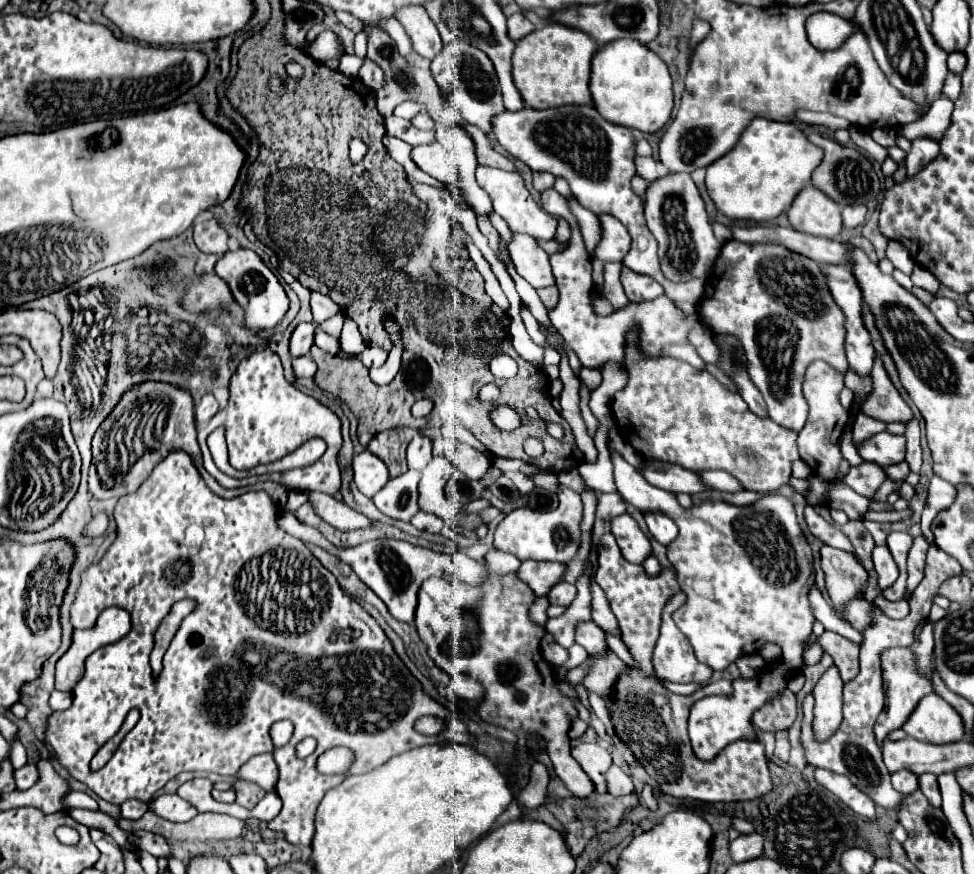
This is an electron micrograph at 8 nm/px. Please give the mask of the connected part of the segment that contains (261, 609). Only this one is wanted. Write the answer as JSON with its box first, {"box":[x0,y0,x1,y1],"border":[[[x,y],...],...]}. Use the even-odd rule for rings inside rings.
{"box":[45,451,445,845],"border":[[[173,451],[173,453],[169,453],[169,455],[153,469],[153,473],[149,475],[149,479],[147,479],[135,493],[123,495],[123,497],[117,501],[115,511],[113,511],[113,517],[115,517],[115,523],[117,523],[117,539],[113,541],[113,545],[107,549],[107,553],[103,555],[103,559],[101,559],[99,563],[89,565],[89,567],[81,573],[81,583],[79,583],[79,589],[77,589],[75,599],[73,599],[73,605],[71,605],[71,625],[77,627],[77,629],[89,629],[89,627],[95,625],[95,621],[97,621],[97,617],[99,617],[99,613],[101,613],[103,609],[107,609],[107,607],[111,607],[111,605],[117,605],[117,607],[123,607],[125,611],[131,613],[131,623],[133,623],[133,627],[131,627],[131,631],[129,631],[127,637],[123,637],[123,639],[117,641],[117,643],[99,647],[97,651],[93,651],[93,653],[85,659],[85,673],[83,673],[83,677],[79,679],[79,683],[73,687],[73,703],[71,703],[71,707],[65,709],[65,711],[53,711],[53,713],[49,715],[49,719],[47,719],[47,729],[45,729],[45,743],[53,747],[53,751],[55,751],[57,759],[59,759],[61,767],[65,767],[65,769],[69,771],[69,775],[73,775],[73,779],[85,783],[85,785],[87,785],[91,791],[95,791],[101,799],[105,799],[105,801],[109,801],[109,803],[115,803],[115,805],[121,805],[121,803],[127,801],[127,799],[139,799],[139,801],[145,801],[145,803],[147,803],[169,779],[177,777],[181,771],[207,771],[207,773],[217,773],[217,775],[235,777],[237,771],[239,771],[251,757],[255,757],[255,755],[259,755],[259,753],[271,753],[271,755],[275,757],[275,763],[277,763],[279,775],[281,775],[281,777],[279,777],[279,783],[277,783],[277,793],[279,793],[279,797],[283,799],[283,809],[281,809],[281,813],[269,823],[269,827],[271,827],[273,831],[283,831],[283,833],[285,833],[285,839],[287,839],[289,843],[295,843],[295,845],[311,845],[313,831],[315,831],[315,813],[317,813],[317,807],[319,807],[323,795],[325,795],[329,789],[341,785],[341,781],[344,780],[343,775],[335,775],[335,777],[333,777],[333,775],[319,773],[317,767],[315,767],[317,755],[321,755],[325,749],[331,749],[331,747],[337,747],[337,745],[351,747],[351,749],[355,751],[355,755],[357,755],[357,759],[355,759],[355,763],[353,763],[353,767],[351,767],[351,773],[369,773],[369,771],[373,771],[375,767],[381,767],[383,763],[387,763],[393,755],[401,755],[401,753],[405,753],[405,751],[411,751],[411,749],[415,749],[415,747],[429,745],[429,743],[445,743],[445,735],[425,737],[425,735],[419,735],[419,733],[413,729],[413,721],[419,719],[419,717],[423,717],[423,715],[427,715],[427,713],[439,713],[439,715],[443,717],[443,705],[441,705],[439,701],[431,699],[431,697],[423,691],[421,683],[411,675],[411,671],[405,667],[405,663],[399,659],[399,655],[395,653],[393,647],[361,647],[361,641],[359,641],[359,655],[369,655],[369,665],[367,665],[365,671],[363,671],[363,673],[365,673],[365,683],[359,683],[353,693],[345,693],[343,715],[347,715],[347,725],[345,725],[343,729],[341,729],[341,723],[337,723],[337,721],[327,713],[325,705],[321,705],[323,701],[317,703],[317,701],[305,699],[307,695],[311,697],[311,693],[319,695],[319,685],[321,685],[323,691],[327,691],[327,689],[325,689],[327,685],[325,685],[325,683],[317,683],[317,681],[303,681],[303,675],[301,675],[301,657],[317,657],[317,655],[323,655],[323,647],[321,647],[321,645],[327,643],[329,637],[333,637],[339,629],[357,629],[357,631],[361,631],[361,639],[367,641],[365,645],[371,645],[371,641],[377,639],[377,637],[381,637],[381,633],[385,633],[385,631],[381,629],[381,625],[379,625],[357,601],[353,601],[353,599],[339,587],[337,579],[317,561],[317,557],[315,557],[299,539],[295,539],[295,537],[291,537],[289,533],[279,531],[279,527],[275,527],[275,515],[277,515],[277,505],[275,505],[275,503],[269,499],[269,495],[263,493],[263,491],[243,493],[243,495],[239,495],[239,497],[235,497],[235,499],[223,499],[223,497],[217,497],[215,493],[211,493],[211,489],[205,485],[203,477],[199,475],[197,467],[193,465],[191,457],[189,457],[187,453],[183,453],[183,451]],[[165,461],[171,461],[171,469],[163,469],[163,463],[165,463]],[[181,599],[193,599],[197,605],[195,605],[193,613],[185,617],[185,621],[181,623],[179,631],[175,633],[175,637],[173,637],[173,641],[171,641],[171,645],[169,645],[169,649],[167,649],[167,653],[165,653],[165,657],[163,657],[161,675],[153,677],[153,671],[151,671],[151,665],[149,665],[149,653],[151,653],[151,649],[153,649],[153,633],[155,633],[155,629],[159,627],[159,623],[163,621],[163,617],[167,615],[167,611],[173,607],[173,603],[177,603],[177,601],[181,601]],[[281,647],[287,649],[287,653],[291,653],[291,655],[301,655],[301,657],[289,657],[289,655],[283,655],[283,653],[279,655],[279,649],[281,649]],[[281,675],[283,675],[283,677],[299,677],[297,683],[295,683],[297,689],[293,689],[293,693],[303,695],[303,697],[285,693],[283,687],[279,685],[279,681],[275,681],[275,679],[281,679]],[[133,707],[137,707],[137,709],[141,711],[139,723],[137,723],[137,725],[127,733],[127,737],[121,741],[119,749],[115,751],[115,757],[111,757],[109,763],[107,763],[103,769],[99,769],[99,771],[93,773],[93,771],[89,769],[91,757],[97,753],[97,749],[99,749],[103,743],[107,743],[107,741],[119,731],[119,727],[121,727],[125,715],[127,715],[129,709],[133,709]],[[279,719],[291,719],[293,725],[295,725],[295,731],[293,731],[293,737],[291,737],[289,745],[277,749],[277,747],[271,743],[269,727],[271,727],[275,721],[279,721]],[[303,737],[313,737],[313,739],[317,739],[317,749],[313,751],[313,755],[309,755],[309,757],[305,757],[305,759],[299,759],[295,747],[297,747],[297,743],[299,743]]]}

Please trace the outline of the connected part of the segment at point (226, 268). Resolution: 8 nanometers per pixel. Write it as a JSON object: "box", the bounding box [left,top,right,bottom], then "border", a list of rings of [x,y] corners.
{"box":[215,249,289,329],"border":[[[237,249],[237,251],[227,251],[217,263],[215,263],[215,273],[225,279],[231,287],[231,293],[237,301],[237,305],[245,311],[245,323],[247,327],[259,327],[259,329],[271,329],[275,327],[283,315],[289,309],[289,299],[277,281],[277,277],[265,267],[261,257],[251,251],[251,249]]]}

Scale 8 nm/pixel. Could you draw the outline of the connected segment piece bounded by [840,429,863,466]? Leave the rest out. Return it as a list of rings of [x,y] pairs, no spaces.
[[[847,429],[843,433],[840,439],[842,441],[840,442],[840,447],[843,457],[849,462],[850,466],[860,465],[863,459],[851,443],[851,429]]]

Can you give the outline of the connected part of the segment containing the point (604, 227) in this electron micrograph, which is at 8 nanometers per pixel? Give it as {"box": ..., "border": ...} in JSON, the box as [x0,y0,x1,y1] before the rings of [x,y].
{"box":[592,215,631,289],"border":[[[597,215],[601,223],[601,239],[595,247],[595,255],[592,260],[592,278],[598,289],[603,287],[603,265],[607,261],[621,261],[625,253],[629,251],[631,237],[623,223],[613,219],[613,215]]]}

